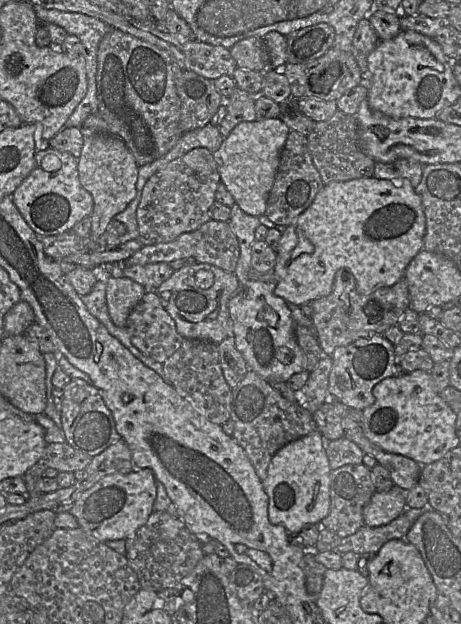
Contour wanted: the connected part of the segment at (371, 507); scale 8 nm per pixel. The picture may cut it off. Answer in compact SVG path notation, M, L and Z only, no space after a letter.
M394 485L389 491L376 491L363 510L364 526L378 527L395 520L406 508L407 491Z

